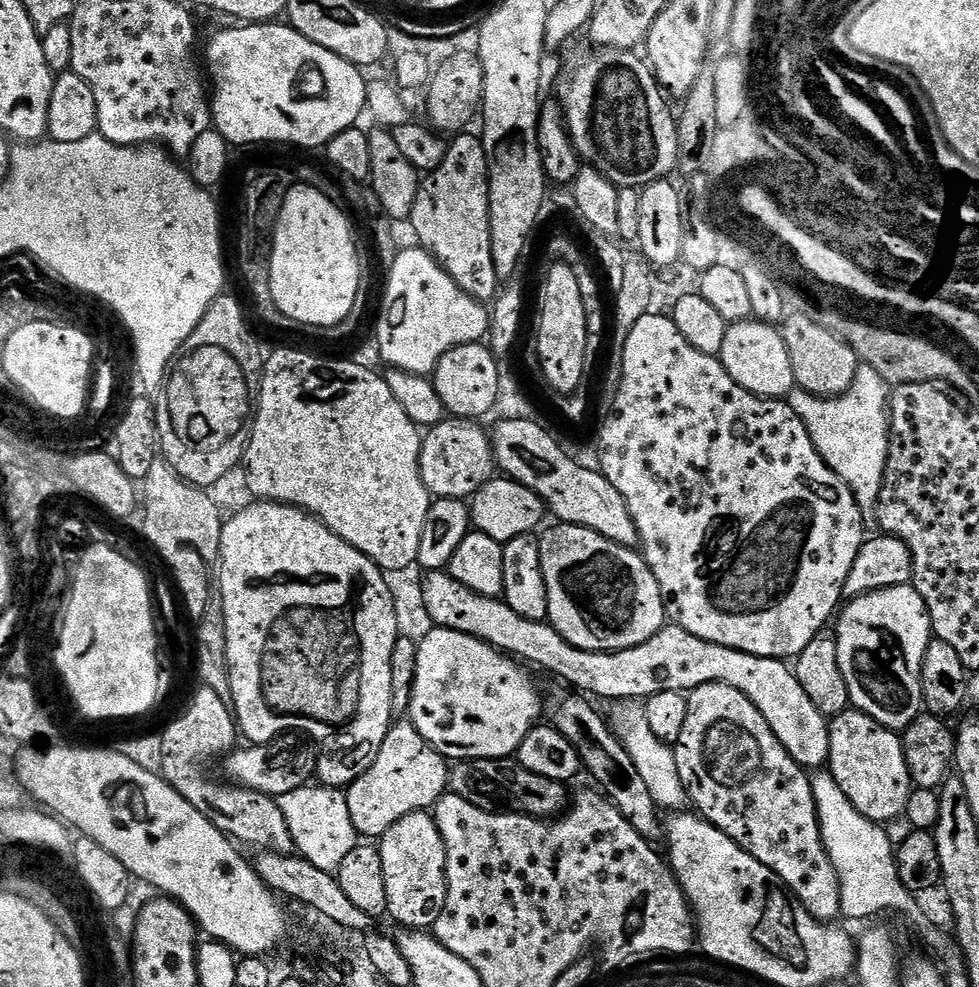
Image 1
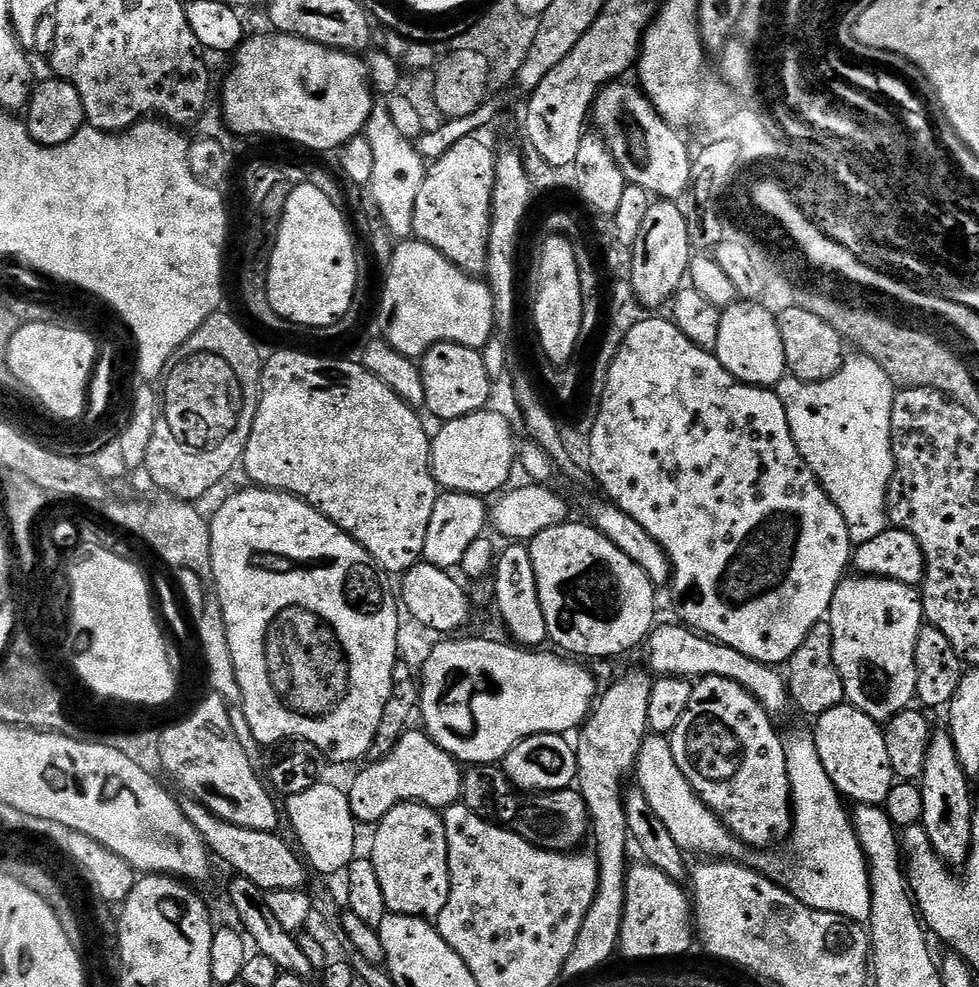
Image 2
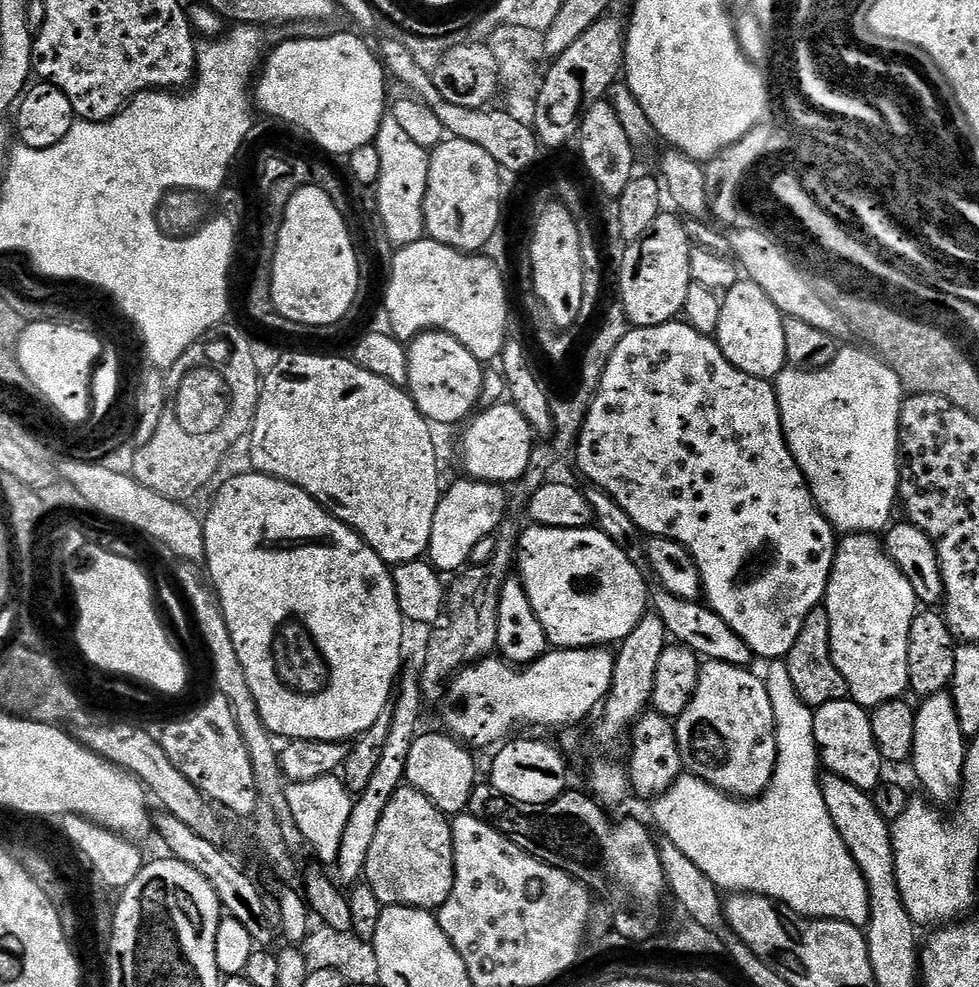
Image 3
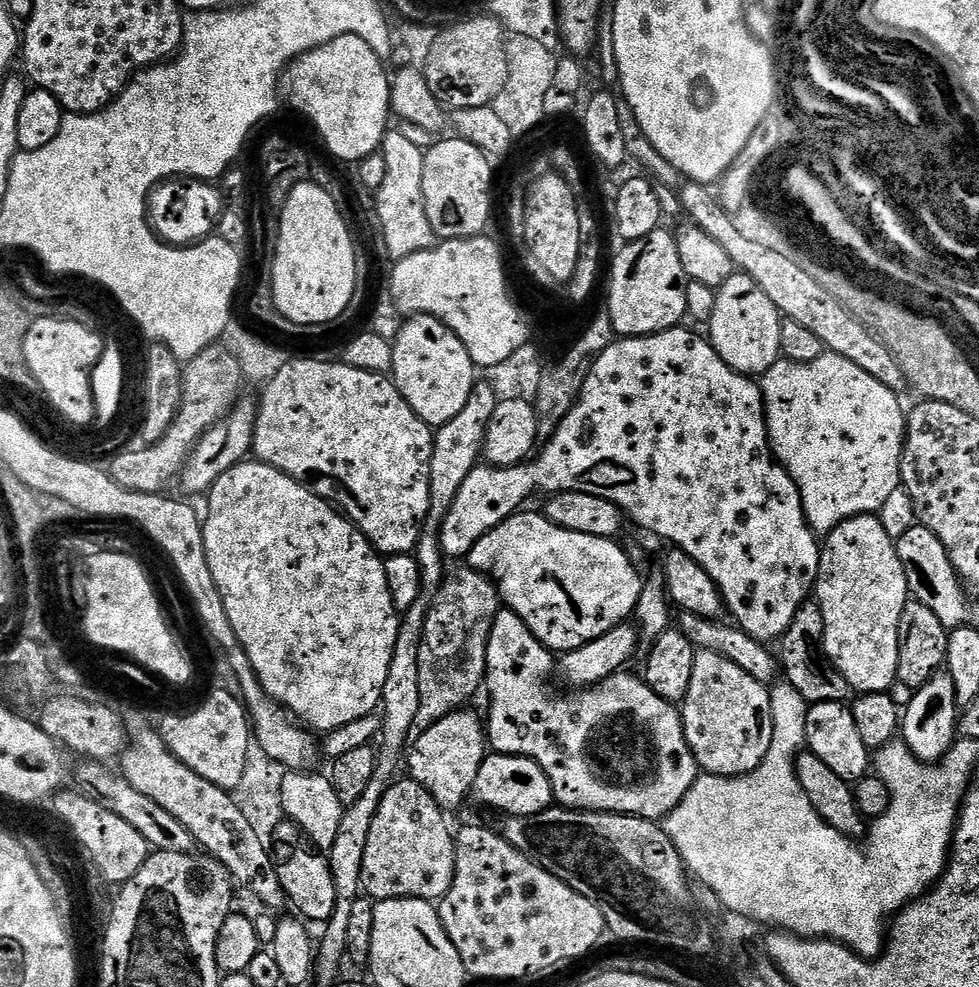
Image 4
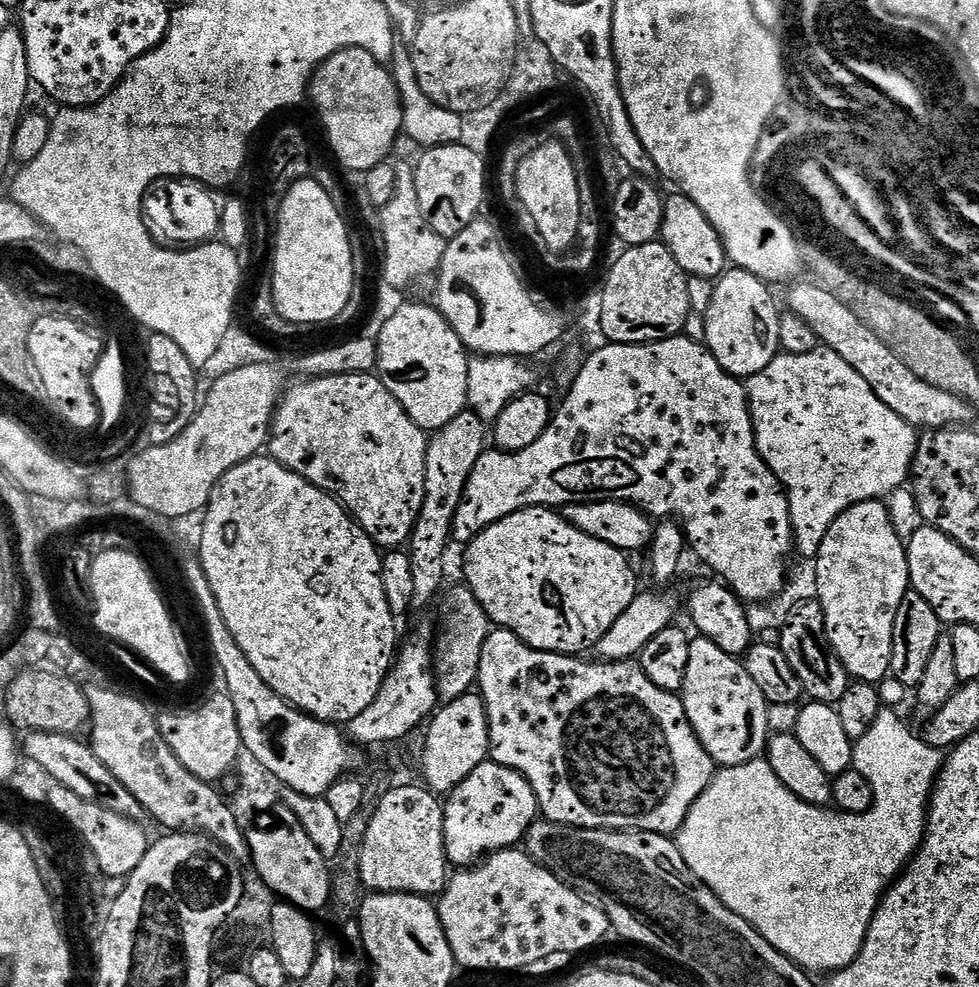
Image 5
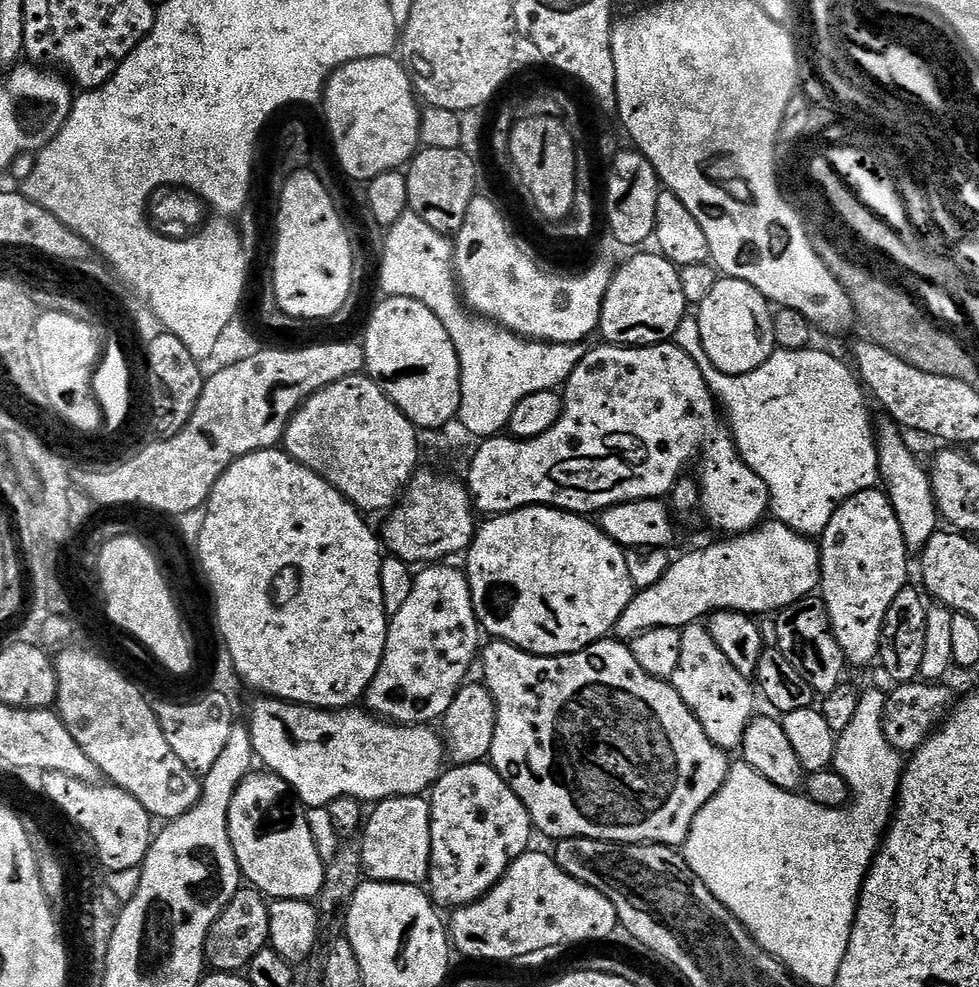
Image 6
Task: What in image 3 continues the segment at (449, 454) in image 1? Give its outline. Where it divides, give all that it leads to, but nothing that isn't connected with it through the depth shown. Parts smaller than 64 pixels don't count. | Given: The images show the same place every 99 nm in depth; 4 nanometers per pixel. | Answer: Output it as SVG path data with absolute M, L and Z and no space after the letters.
M501 402L489 408L477 411L475 415L467 421L468 429L464 432L464 437L460 440L460 460L464 463L464 468L469 477L474 480L481 480L487 484L508 485L516 479L521 478L526 471L526 466L530 463L530 454L534 447L534 433L530 422L522 416L512 402Z

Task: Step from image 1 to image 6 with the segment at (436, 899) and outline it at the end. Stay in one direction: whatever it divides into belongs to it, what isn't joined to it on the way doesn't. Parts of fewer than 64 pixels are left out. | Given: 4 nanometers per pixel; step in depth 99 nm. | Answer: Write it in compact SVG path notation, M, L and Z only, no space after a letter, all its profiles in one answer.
M423 795L395 796L381 800L372 813L367 813L362 827L362 862L363 875L370 880L381 880L391 884L423 885L428 879L430 862L430 810L431 803Z

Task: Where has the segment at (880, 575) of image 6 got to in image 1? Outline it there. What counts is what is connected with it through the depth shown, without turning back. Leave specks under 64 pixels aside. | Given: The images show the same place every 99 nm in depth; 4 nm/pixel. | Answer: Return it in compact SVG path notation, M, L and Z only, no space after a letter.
M903 584L877 592L867 592L865 596L853 596L843 605L835 624L838 666L842 670L842 678L846 678L849 701L882 726L893 730L910 727L921 712L925 711L922 662L926 658L928 643L934 638L928 607L918 590L911 584Z

